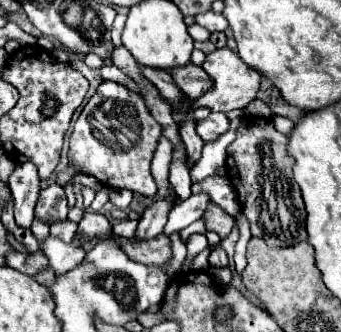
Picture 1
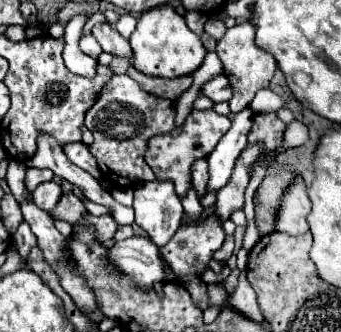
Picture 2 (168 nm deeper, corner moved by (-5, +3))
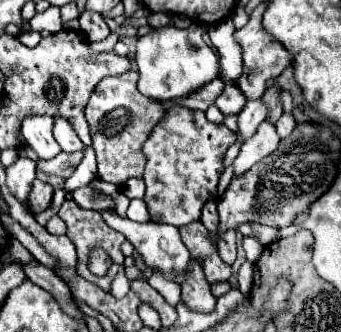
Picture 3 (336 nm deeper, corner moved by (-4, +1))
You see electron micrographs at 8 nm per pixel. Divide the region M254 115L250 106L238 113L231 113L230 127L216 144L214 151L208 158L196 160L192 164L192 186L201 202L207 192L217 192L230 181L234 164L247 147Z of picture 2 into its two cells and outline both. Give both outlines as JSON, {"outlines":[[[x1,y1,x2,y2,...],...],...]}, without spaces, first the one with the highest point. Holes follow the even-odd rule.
{"outlines":[[[250,106,229,115,230,127,207,158,209,164,207,192,217,192,230,181,234,164,242,150,247,147,254,115]],[[207,158,196,160,191,168,192,186,196,190,199,200,207,195,207,182,209,180,209,164]]]}

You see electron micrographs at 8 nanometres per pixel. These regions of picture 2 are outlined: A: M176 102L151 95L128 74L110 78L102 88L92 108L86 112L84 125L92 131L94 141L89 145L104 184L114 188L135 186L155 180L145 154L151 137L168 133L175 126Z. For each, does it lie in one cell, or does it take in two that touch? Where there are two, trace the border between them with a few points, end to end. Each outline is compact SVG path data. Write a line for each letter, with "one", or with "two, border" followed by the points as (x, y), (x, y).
A: one

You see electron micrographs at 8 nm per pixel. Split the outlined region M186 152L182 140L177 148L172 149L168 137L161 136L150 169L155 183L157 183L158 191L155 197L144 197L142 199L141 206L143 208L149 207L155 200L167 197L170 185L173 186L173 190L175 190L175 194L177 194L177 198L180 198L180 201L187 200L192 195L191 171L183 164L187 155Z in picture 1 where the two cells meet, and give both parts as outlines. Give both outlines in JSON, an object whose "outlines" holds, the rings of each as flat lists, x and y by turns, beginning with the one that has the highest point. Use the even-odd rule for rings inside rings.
{"outlines":[[[161,136,158,140,157,149,154,152,154,157,152,160,152,166,150,172,153,174,155,183,157,183,158,191,157,195,153,198,144,197,141,202,143,208,149,207,155,200,164,199,168,196,168,183,169,178,169,164,173,160,172,145,169,142,168,137]],[[182,140,177,148,172,149,171,156,173,156,173,160,169,164,169,178,167,179,168,183,173,186,173,190,175,190,175,194,177,194,177,198,180,198,180,201,187,200,192,195,191,171,183,164,183,160,187,155,186,152]]]}

